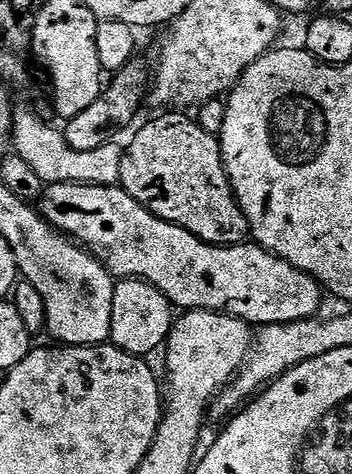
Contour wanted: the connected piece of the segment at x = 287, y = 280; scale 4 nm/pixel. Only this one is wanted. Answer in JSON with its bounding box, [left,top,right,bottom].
[37,183,324,328]

